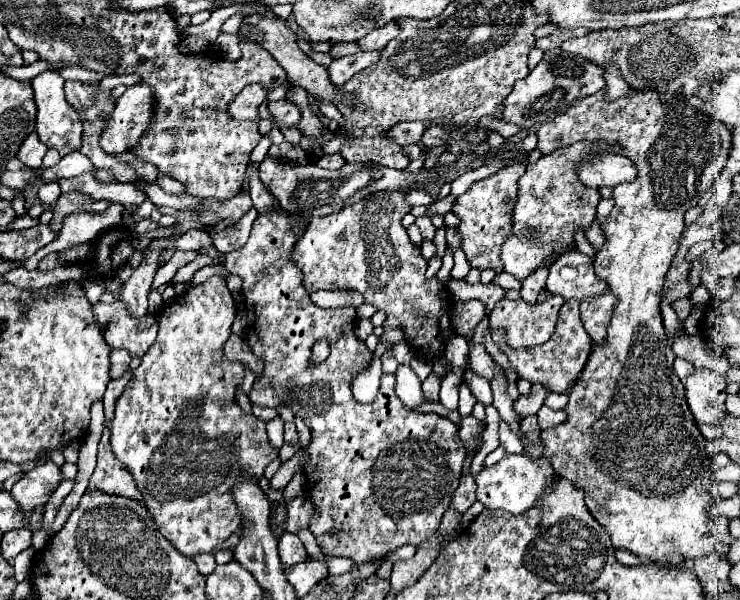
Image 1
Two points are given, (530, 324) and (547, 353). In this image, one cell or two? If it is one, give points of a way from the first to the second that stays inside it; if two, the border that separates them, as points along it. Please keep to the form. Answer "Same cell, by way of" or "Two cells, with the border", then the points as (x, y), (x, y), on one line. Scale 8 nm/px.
Two cells, with the border (492, 331), (499, 329), (504, 331), (505, 343), (510, 348), (518, 349), (545, 344), (548, 340), (552, 339), (556, 331), (559, 311), (564, 304)

